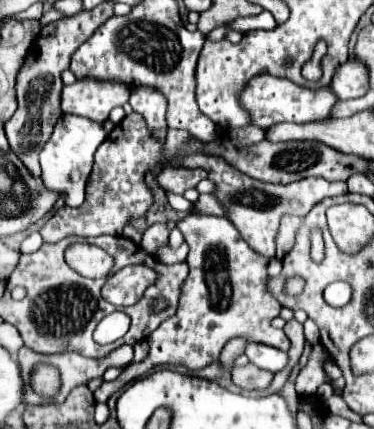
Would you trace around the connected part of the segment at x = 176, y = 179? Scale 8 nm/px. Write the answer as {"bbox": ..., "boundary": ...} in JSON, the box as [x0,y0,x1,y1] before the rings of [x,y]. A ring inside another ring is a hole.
{"bbox":[155,166,208,194],"boundary":[[[167,166],[157,174],[155,180],[161,190],[173,192],[173,194],[183,194],[185,190],[195,188],[201,180],[207,177],[208,172],[201,168],[187,170],[187,168],[169,168]]]}

